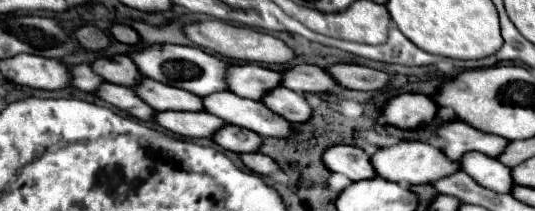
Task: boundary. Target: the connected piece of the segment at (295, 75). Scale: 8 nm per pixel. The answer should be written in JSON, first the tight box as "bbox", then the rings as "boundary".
{"bbox":[281,64,337,92],"boundary":[[[297,64],[289,70],[283,70],[281,86],[287,86],[295,92],[331,92],[337,84],[335,80],[319,66]]]}

